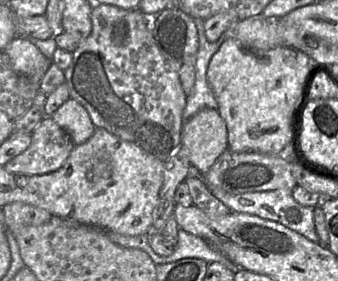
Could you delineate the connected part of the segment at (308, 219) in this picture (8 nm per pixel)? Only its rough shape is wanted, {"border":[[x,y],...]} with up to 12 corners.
{"border":[[279,190],[211,193],[233,212],[278,222],[320,245],[314,208]]}

